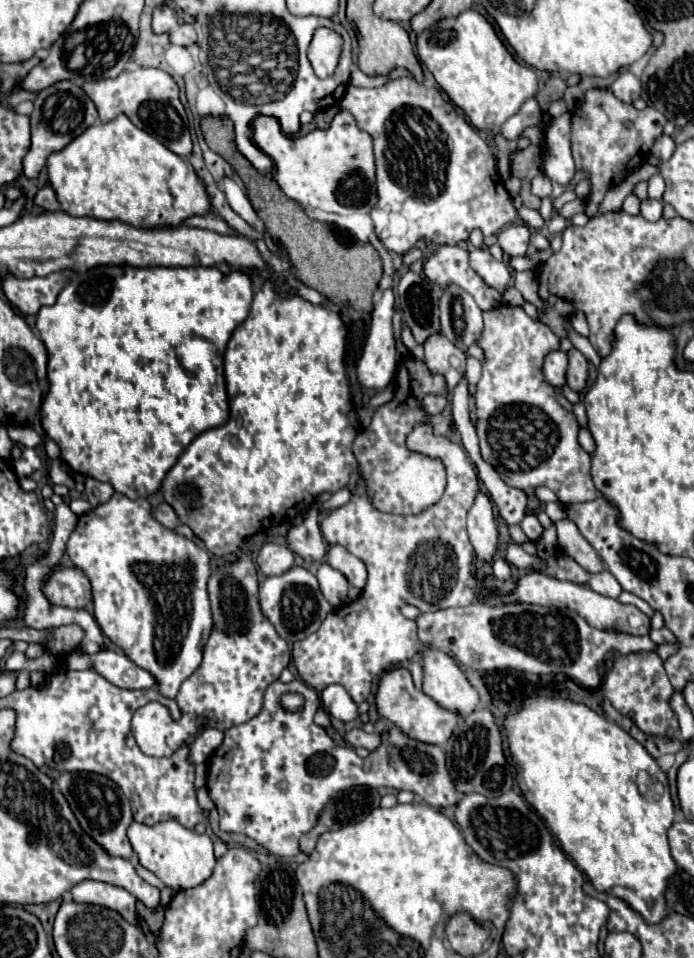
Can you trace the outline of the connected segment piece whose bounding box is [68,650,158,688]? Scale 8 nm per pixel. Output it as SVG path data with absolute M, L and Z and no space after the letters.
M102 650L98 654L72 652L68 666L74 670L94 666L108 682L120 688L158 688L156 678L148 670L136 666L118 650Z

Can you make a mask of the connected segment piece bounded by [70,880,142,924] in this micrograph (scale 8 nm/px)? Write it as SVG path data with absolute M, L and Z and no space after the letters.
M84 880L84 882L76 884L70 892L76 902L110 908L110 910L118 912L130 924L142 922L136 914L136 898L120 886L112 886L112 884L96 882L96 880Z

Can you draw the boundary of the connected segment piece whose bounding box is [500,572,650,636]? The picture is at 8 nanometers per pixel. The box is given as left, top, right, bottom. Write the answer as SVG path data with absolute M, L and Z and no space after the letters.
M526 572L524 576L518 578L516 588L510 592L500 594L502 602L528 602L528 604L548 604L554 608L572 608L574 612L580 612L592 626L596 628L620 628L628 634L636 634L636 636L644 636L650 632L650 618L640 612L636 606L626 606L620 604L618 600L600 596L598 592L572 584L572 582L562 582L556 578L548 578L540 572Z

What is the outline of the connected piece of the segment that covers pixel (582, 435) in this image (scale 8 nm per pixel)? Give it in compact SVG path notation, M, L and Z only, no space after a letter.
M580 426L578 440L580 440L580 446L582 446L588 454L592 454L592 452L594 452L594 440L592 440L592 434L586 430L586 426Z

